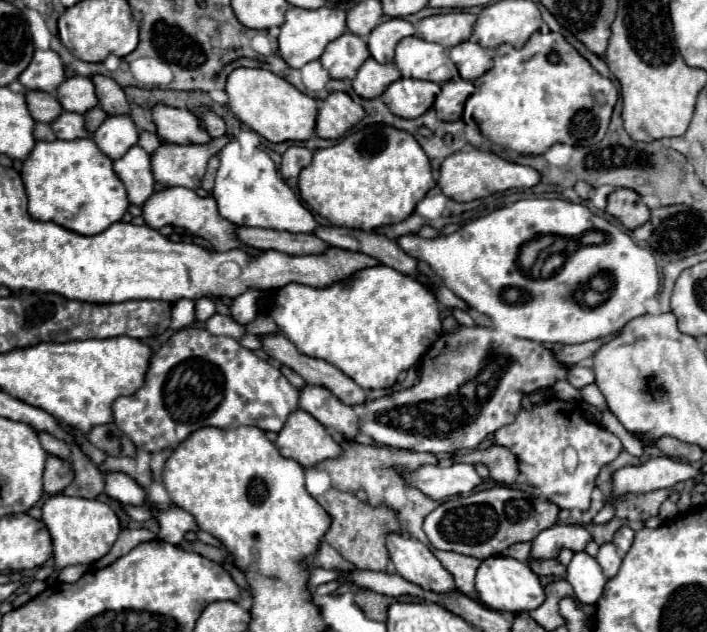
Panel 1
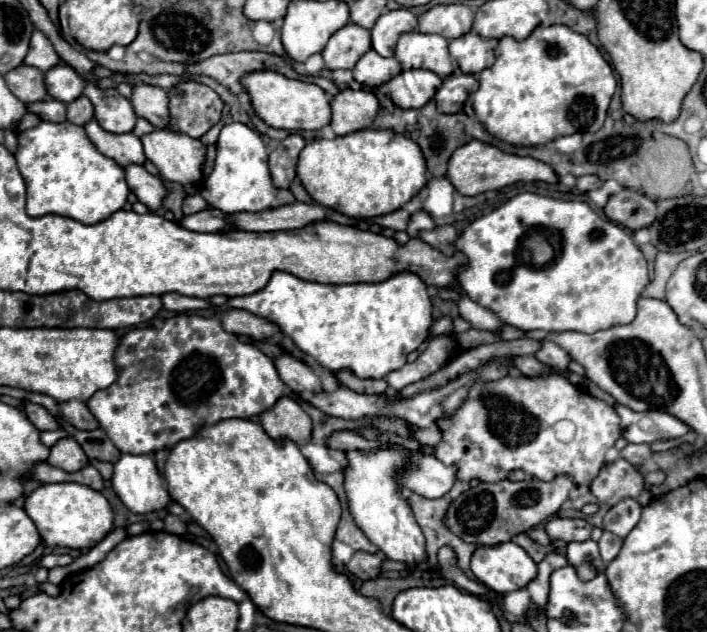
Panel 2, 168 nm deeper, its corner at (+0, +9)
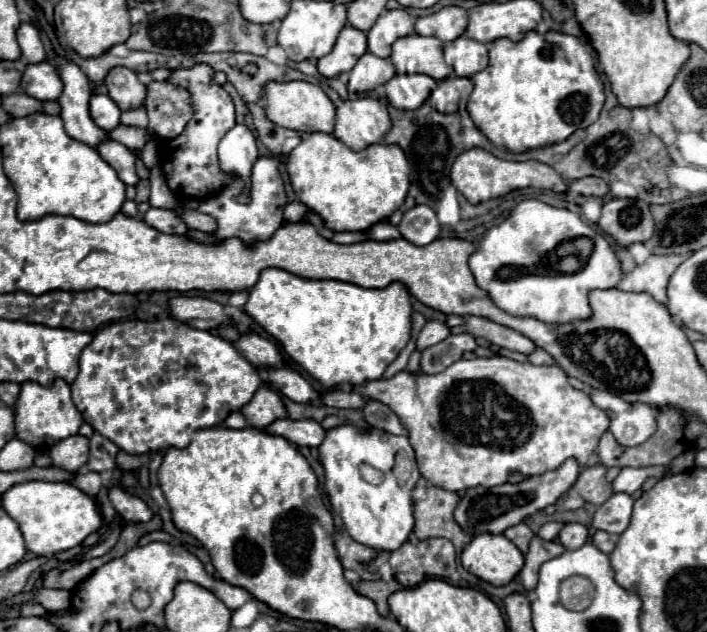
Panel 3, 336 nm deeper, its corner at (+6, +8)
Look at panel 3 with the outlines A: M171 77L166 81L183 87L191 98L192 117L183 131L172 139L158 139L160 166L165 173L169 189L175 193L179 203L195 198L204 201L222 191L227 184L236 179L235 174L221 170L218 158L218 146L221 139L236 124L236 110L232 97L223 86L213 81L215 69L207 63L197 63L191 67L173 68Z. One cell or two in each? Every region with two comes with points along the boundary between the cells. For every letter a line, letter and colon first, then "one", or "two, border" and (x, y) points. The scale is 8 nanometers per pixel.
A: one

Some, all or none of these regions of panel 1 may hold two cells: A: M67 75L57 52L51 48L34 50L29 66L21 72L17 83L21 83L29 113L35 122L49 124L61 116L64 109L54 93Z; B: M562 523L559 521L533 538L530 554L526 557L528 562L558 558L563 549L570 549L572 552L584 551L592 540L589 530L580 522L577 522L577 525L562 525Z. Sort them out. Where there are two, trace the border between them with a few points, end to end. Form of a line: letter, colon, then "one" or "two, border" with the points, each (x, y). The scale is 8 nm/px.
A: two, border (22, 89), (25, 87), (53, 93)
B: one

